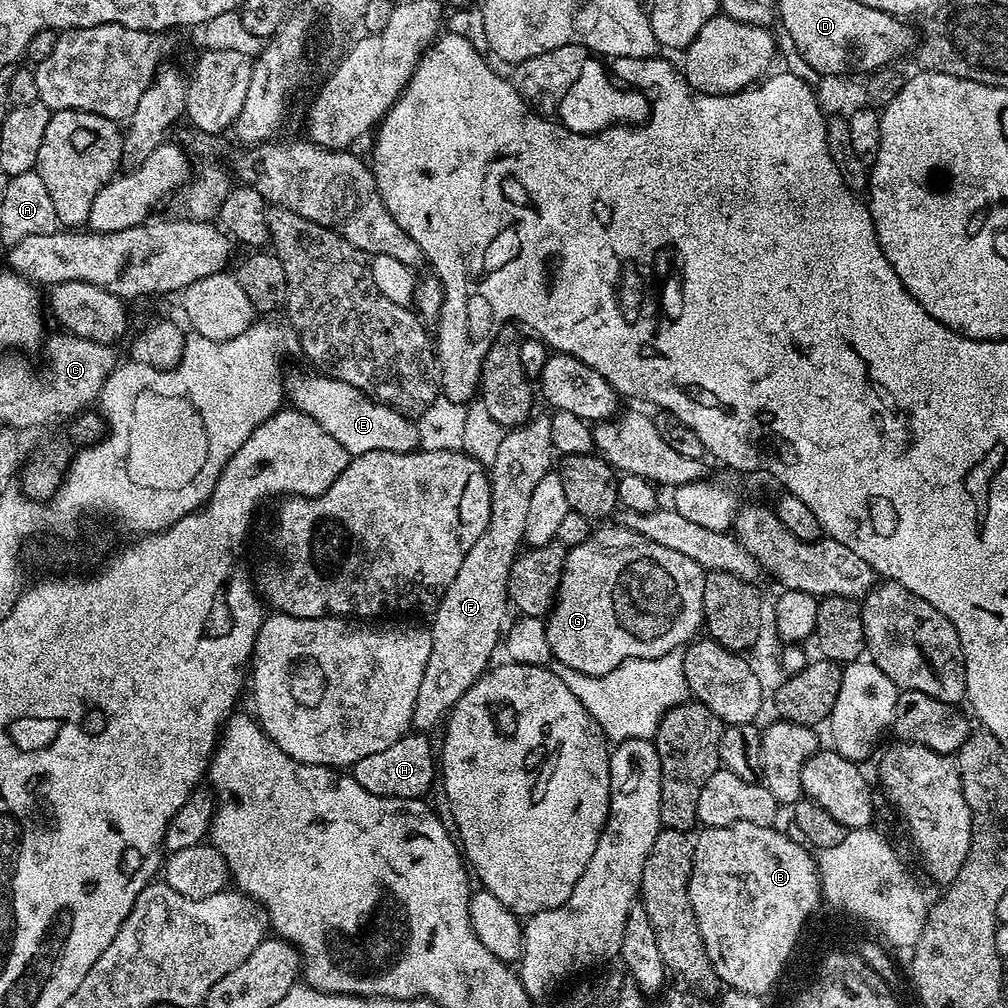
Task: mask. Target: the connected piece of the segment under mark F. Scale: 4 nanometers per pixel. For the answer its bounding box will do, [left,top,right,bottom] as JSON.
[412,413,552,733]

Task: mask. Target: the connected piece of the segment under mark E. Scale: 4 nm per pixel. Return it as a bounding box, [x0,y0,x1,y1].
[286,375,419,456]

